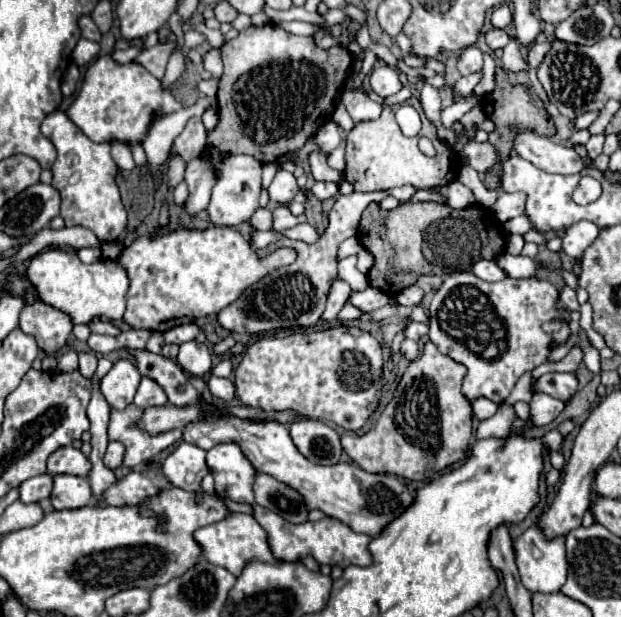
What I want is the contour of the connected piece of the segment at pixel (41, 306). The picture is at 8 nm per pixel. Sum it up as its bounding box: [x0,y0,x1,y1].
[20,289,72,355]

